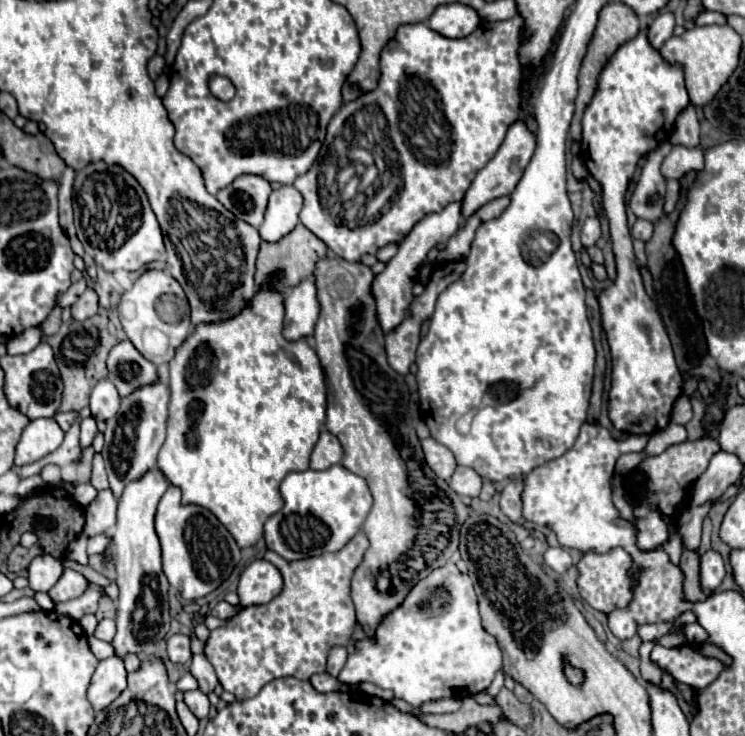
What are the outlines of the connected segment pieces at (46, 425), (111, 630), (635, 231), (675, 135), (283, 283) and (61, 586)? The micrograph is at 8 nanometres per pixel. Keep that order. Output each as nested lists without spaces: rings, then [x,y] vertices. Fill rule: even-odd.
[[[53,418],[33,420],[25,430],[15,450],[15,464],[35,462],[55,452],[65,438],[65,432]]]
[[[103,618],[97,628],[95,628],[95,638],[99,640],[105,640],[105,642],[111,642],[115,638],[115,620],[111,618]]]
[[[637,220],[637,222],[635,222],[635,226],[631,228],[631,234],[633,234],[633,238],[639,238],[639,240],[647,242],[647,240],[651,238],[651,234],[653,234],[653,222]]]
[[[687,106],[675,120],[673,132],[669,136],[669,142],[679,142],[681,146],[697,146],[699,144],[699,120],[695,116],[695,106]],[[691,138],[695,142],[691,144]]]
[[[297,224],[297,226],[295,226],[287,236],[283,236],[281,240],[277,240],[277,242],[261,242],[259,256],[257,256],[255,282],[257,282],[257,286],[259,286],[261,282],[267,280],[267,276],[269,276],[271,272],[275,272],[277,268],[281,268],[285,274],[283,274],[281,280],[277,280],[275,286],[277,286],[277,290],[285,292],[287,286],[295,286],[295,284],[299,284],[299,280],[311,278],[311,276],[315,274],[315,270],[317,270],[317,262],[323,260],[323,258],[327,258],[327,252],[329,252],[327,246],[325,246],[313,232],[309,232],[303,224]]]
[[[67,568],[63,572],[63,576],[59,578],[59,582],[47,594],[51,596],[53,604],[57,606],[61,602],[67,602],[67,600],[73,600],[73,598],[81,596],[85,592],[85,588],[87,588],[85,576],[75,572],[75,570],[71,570],[71,568]]]

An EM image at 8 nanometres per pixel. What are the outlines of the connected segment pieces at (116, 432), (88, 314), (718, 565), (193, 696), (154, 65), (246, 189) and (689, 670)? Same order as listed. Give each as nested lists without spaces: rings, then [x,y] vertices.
[[[159,378],[153,384],[145,384],[131,392],[129,396],[121,398],[119,412],[107,420],[105,428],[105,446],[103,446],[103,460],[109,474],[109,484],[115,496],[121,496],[121,490],[127,482],[139,478],[145,470],[157,466],[157,452],[165,440],[167,430],[167,402],[169,402],[169,386]]]
[[[89,286],[89,288],[79,296],[79,300],[71,306],[73,320],[83,322],[83,320],[93,318],[93,316],[97,314],[97,302],[99,302],[99,296],[97,296],[97,292]]]
[[[707,550],[701,556],[701,584],[705,592],[715,592],[725,578],[725,562],[719,552]]]
[[[191,690],[185,694],[185,704],[189,706],[189,710],[201,720],[201,718],[207,718],[209,714],[209,700],[207,696],[201,692],[201,690]]]
[[[155,54],[151,60],[149,60],[149,66],[147,66],[147,72],[149,72],[149,76],[153,78],[153,80],[157,80],[157,76],[163,72],[163,68],[165,68],[165,62],[163,62],[163,56],[159,56],[159,54]]]
[[[243,174],[235,178],[229,186],[221,188],[215,198],[239,220],[251,224],[253,228],[259,228],[263,224],[269,194],[271,184],[267,180],[255,174]]]
[[[683,644],[681,648],[655,646],[651,662],[667,672],[675,682],[683,682],[695,690],[711,684],[711,680],[715,680],[715,676],[723,670],[719,660],[699,656],[691,644]]]

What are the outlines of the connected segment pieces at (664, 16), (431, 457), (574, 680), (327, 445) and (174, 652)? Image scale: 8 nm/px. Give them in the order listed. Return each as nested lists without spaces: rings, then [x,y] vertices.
[[[671,12],[657,14],[655,22],[649,26],[649,32],[647,32],[649,44],[655,50],[659,50],[673,36],[673,28],[675,28],[675,16]]]
[[[425,438],[421,440],[423,446],[423,454],[425,454],[425,462],[429,464],[429,468],[443,480],[449,480],[457,468],[455,456],[451,454],[449,448],[445,448],[443,444],[439,444],[435,438]]]
[[[565,662],[563,672],[565,672],[565,678],[567,678],[573,686],[581,686],[581,684],[585,682],[585,672],[583,672],[581,668],[575,668],[575,666],[569,664],[569,662]]]
[[[323,430],[319,436],[319,442],[311,454],[311,470],[327,470],[333,464],[339,464],[343,460],[343,448],[339,440]]]
[[[183,634],[171,636],[167,642],[167,650],[169,650],[171,662],[175,662],[175,664],[187,662],[187,660],[191,660],[191,638],[183,636]]]

